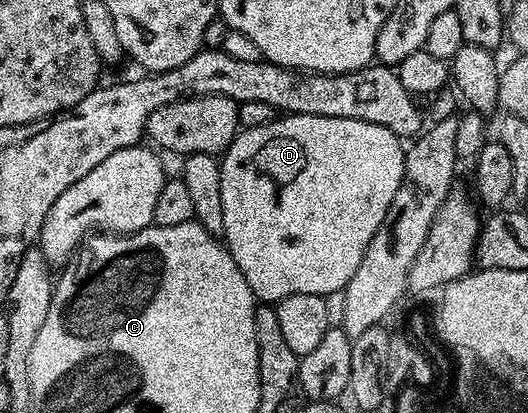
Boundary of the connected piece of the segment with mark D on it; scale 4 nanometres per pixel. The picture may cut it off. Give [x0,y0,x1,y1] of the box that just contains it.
[220,113,406,303]

